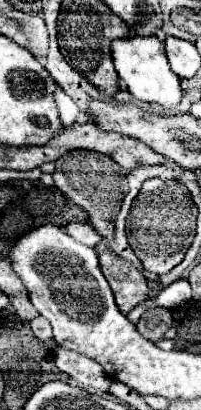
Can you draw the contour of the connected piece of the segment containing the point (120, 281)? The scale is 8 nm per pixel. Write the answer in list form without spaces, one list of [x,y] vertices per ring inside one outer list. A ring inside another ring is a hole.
[[[100,250],[100,266],[114,290],[116,304],[122,314],[128,314],[136,304],[150,296],[148,280],[130,262],[116,256],[112,250]]]

